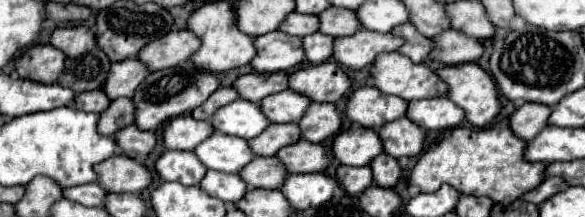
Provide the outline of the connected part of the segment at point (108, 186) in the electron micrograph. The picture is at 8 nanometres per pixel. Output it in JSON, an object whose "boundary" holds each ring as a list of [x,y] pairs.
{"boundary":[[[112,155],[94,165],[94,171],[98,175],[98,185],[106,193],[140,193],[150,185],[146,167],[126,155]]]}

